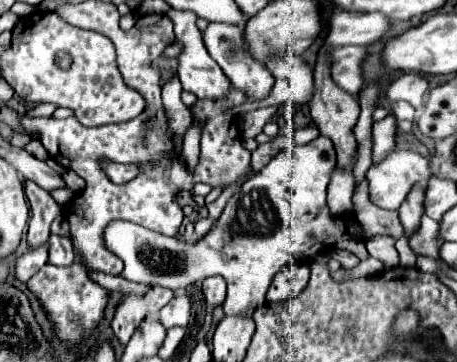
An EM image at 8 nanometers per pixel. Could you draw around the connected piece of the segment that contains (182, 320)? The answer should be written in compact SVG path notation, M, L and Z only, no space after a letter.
M179 292L175 296L175 300L171 300L169 304L165 304L159 312L159 322L165 328L173 328L173 326L187 326L191 316L191 304L185 292Z

